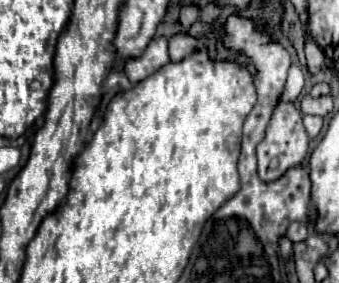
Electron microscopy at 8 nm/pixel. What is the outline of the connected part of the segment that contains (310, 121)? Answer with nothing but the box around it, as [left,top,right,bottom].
[303,116,323,138]

